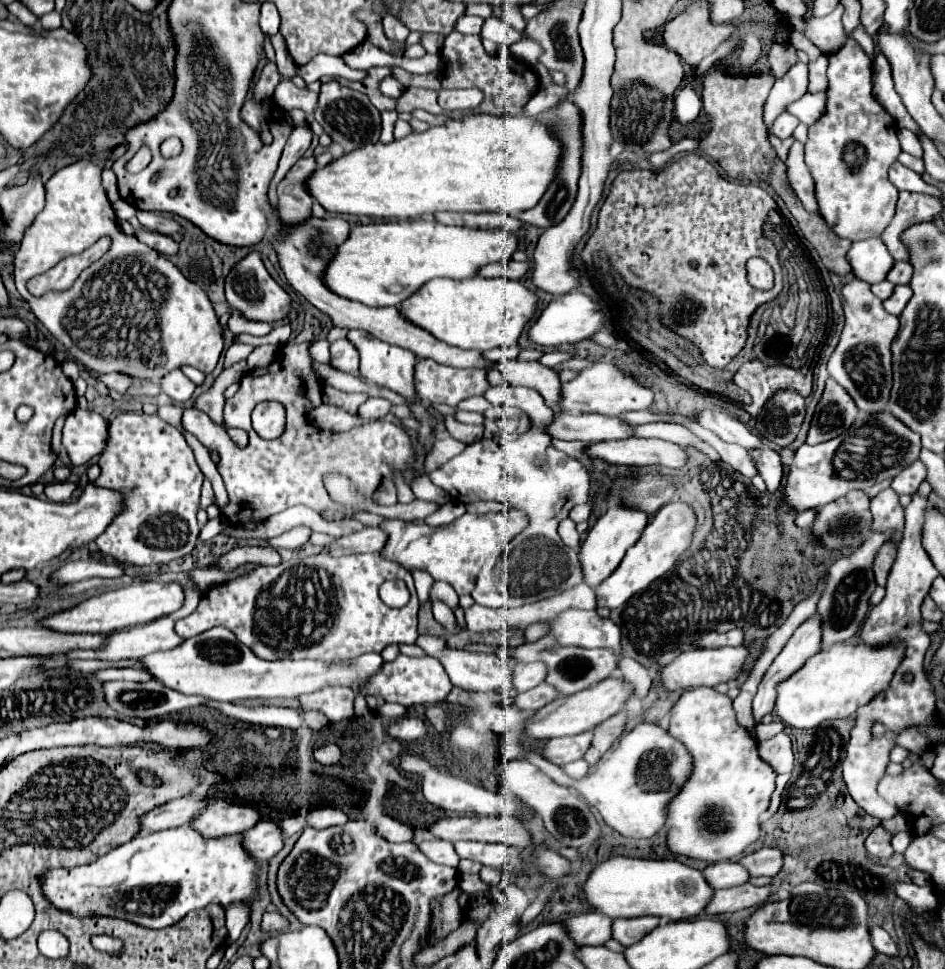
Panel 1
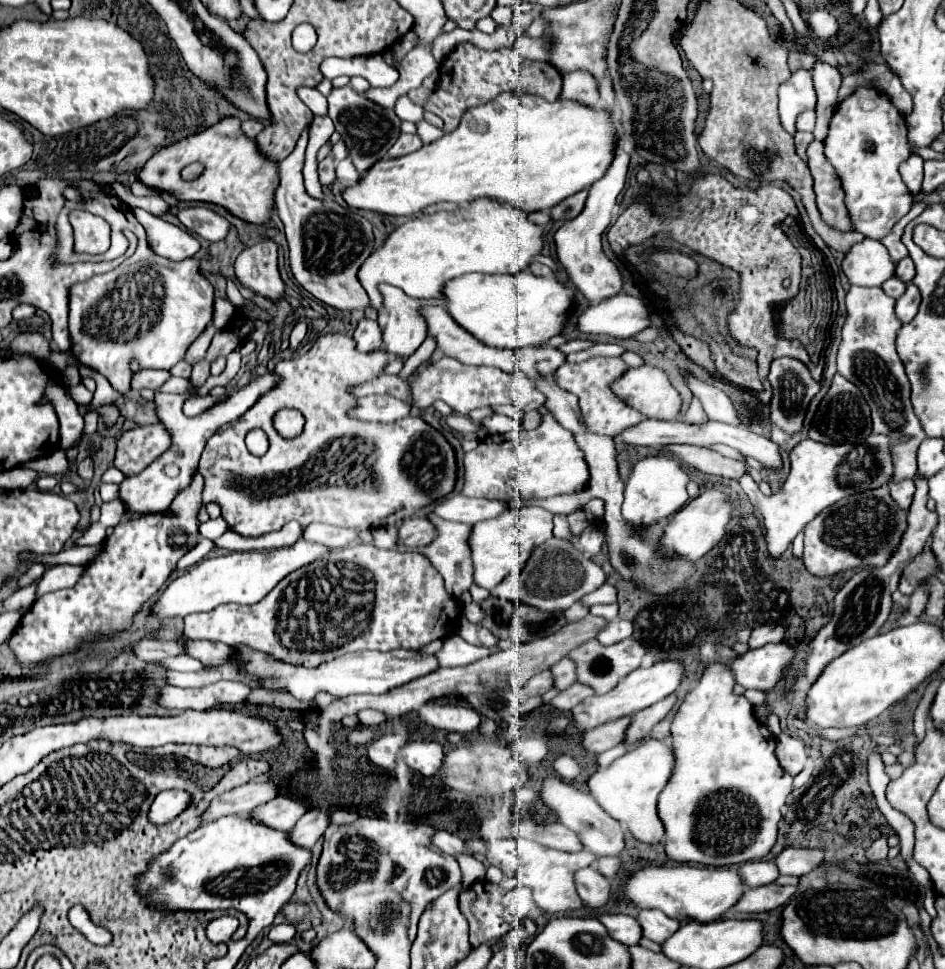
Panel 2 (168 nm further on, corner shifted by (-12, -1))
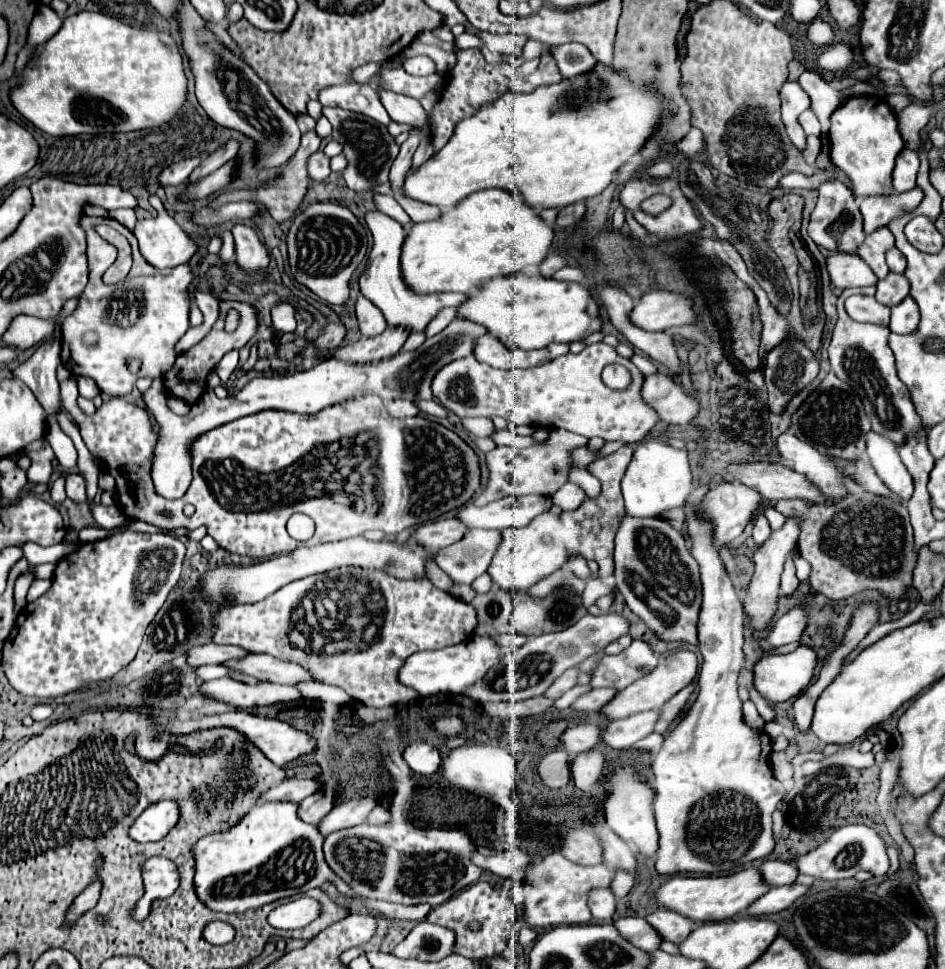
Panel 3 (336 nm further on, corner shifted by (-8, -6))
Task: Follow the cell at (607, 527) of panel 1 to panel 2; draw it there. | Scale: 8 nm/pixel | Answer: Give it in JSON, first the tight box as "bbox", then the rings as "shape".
{"bbox":[622,454,690,526],"shape":[[[654,454],[638,460],[626,482],[622,516],[632,524],[640,522],[642,526],[650,526],[660,518],[676,514],[688,502],[688,492],[686,492],[688,482],[690,474],[680,466],[680,462],[672,454]]]}

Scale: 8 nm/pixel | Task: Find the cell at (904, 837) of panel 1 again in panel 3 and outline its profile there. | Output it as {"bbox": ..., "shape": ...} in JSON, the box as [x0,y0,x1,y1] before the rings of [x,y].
{"bbox":[794,825,890,881],"shape":[[[846,825],[846,827],[836,829],[830,835],[830,839],[826,839],[820,847],[794,859],[794,865],[798,873],[812,875],[816,879],[826,879],[826,881],[848,879],[848,877],[854,877],[862,869],[870,871],[872,875],[884,875],[890,869],[886,843],[878,837],[878,833],[872,827],[866,827],[866,825]]]}

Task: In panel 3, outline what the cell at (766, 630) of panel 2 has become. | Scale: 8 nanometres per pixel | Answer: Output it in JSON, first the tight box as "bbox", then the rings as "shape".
{"bbox":[766,607,806,647],"shape":[[[794,607],[786,615],[782,615],[778,621],[774,621],[774,625],[768,629],[766,641],[772,647],[782,647],[786,643],[800,641],[804,627],[806,627],[806,613],[802,607]]]}

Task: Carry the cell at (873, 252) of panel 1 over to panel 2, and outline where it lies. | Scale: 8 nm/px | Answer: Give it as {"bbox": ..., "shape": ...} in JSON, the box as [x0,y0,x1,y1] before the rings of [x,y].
{"bbox":[842,238,896,286],"shape":[[[870,238],[854,244],[842,260],[848,282],[856,286],[882,286],[882,282],[894,276],[894,268],[896,264],[890,260],[882,242]]]}

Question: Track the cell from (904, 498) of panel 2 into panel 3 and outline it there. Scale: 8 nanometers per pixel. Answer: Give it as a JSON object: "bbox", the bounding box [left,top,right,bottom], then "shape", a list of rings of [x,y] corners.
{"bbox":[866,433,914,503],"shape":[[[870,433],[866,439],[866,453],[870,457],[872,467],[876,469],[876,475],[882,479],[882,483],[894,495],[898,495],[902,503],[906,503],[914,491],[914,485],[912,485],[910,473],[900,461],[896,445],[890,443],[890,439],[882,439],[882,435]]]}

